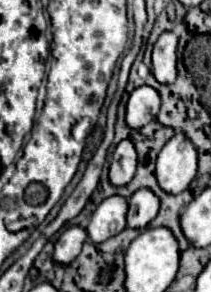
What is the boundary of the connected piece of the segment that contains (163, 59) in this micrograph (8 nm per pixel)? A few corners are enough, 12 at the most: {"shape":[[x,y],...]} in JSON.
{"shape":[[167,30],[153,46],[161,84],[177,76],[177,36]]}

